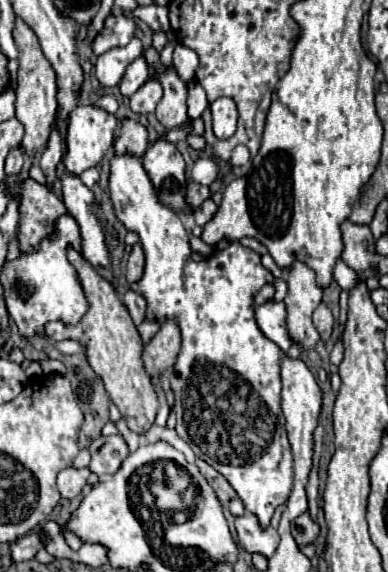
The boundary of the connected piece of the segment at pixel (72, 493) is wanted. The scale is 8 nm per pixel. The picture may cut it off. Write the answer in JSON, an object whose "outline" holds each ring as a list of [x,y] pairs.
{"outline":[[[74,466],[70,468],[64,468],[60,474],[58,474],[58,490],[60,490],[60,496],[62,498],[76,498],[82,488],[86,486],[86,478],[88,478],[90,470],[78,470]]]}

